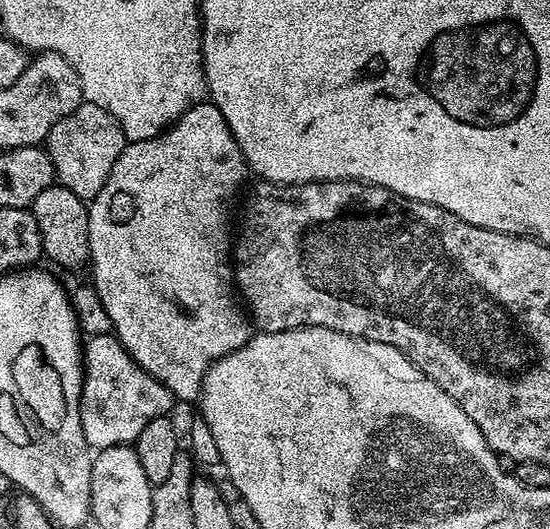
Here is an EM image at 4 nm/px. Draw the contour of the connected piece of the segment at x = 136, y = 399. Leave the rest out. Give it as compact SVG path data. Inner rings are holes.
M115 335L90 336L82 348L84 362L84 385L80 395L82 430L89 447L94 450L113 447L114 442L132 442L146 422L171 413L174 397L162 382L158 382L129 354Z

